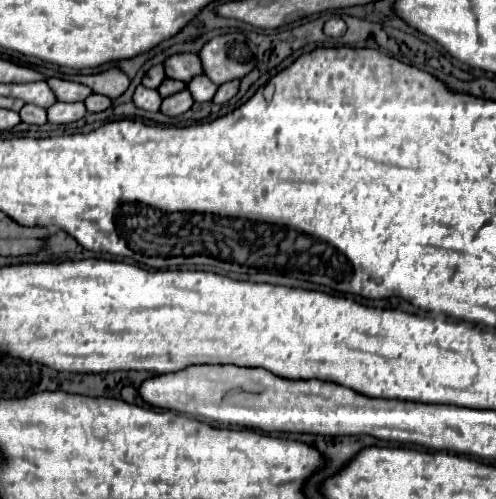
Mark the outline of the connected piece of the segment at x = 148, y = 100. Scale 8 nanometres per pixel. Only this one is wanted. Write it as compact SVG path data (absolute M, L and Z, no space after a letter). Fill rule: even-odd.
M138 85L136 87L132 99L134 99L134 105L140 107L140 109L144 109L144 111L158 111L160 101L162 101L162 97L158 95L156 89L152 91L152 89L144 87L144 85Z

